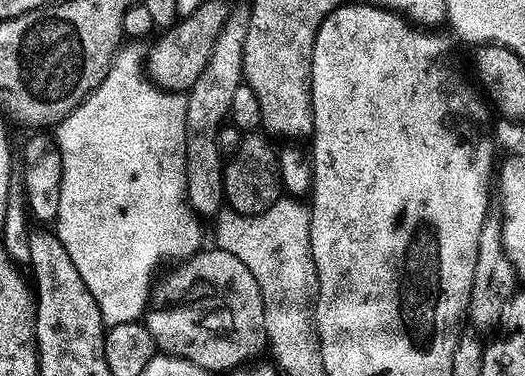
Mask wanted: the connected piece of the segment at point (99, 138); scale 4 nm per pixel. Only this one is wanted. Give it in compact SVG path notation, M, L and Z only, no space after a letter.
M138 41L127 42L114 56L104 81L100 81L97 89L88 95L79 107L72 108L56 125L56 132L58 131L56 142L62 158L62 180L60 181L60 209L52 227L60 245L68 249L68 257L72 257L72 265L76 265L84 285L88 285L88 293L96 297L96 305L100 305L100 317L107 328L141 320L152 303L150 286L154 283L154 274L157 273L158 266L161 263L170 263L173 259L189 261L203 246L202 227L198 224L201 223L199 216L195 215L194 210L190 208L190 202L186 200L186 95L167 90L154 82L144 70L144 47L142 51L140 44L142 43Z

